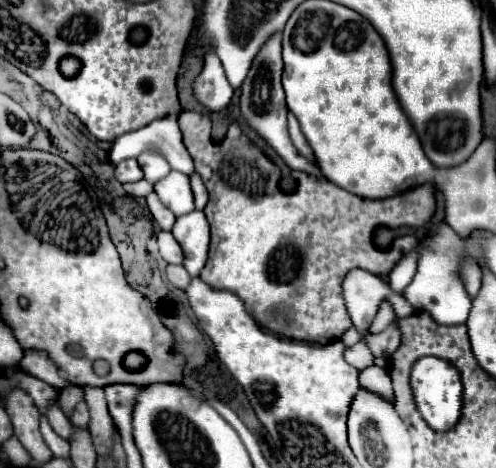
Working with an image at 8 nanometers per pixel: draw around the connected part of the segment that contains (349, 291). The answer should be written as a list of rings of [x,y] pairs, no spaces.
[[[353,269],[347,273],[343,281],[343,297],[345,297],[347,311],[351,315],[353,327],[361,335],[367,335],[367,329],[373,323],[381,301],[391,301],[397,317],[407,317],[409,313],[415,311],[405,301],[403,295],[393,293],[383,279],[363,269]]]

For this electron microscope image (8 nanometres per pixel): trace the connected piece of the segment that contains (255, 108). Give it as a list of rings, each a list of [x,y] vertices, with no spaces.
[[[281,33],[273,35],[263,51],[259,51],[257,59],[253,61],[253,67],[245,79],[245,83],[241,85],[241,101],[239,101],[239,107],[241,107],[241,113],[245,117],[245,121],[277,151],[277,155],[291,167],[291,169],[297,169],[297,171],[305,171],[307,175],[313,175],[313,177],[323,177],[321,175],[321,169],[307,161],[305,157],[299,155],[299,151],[293,147],[291,139],[289,139],[289,133],[287,133],[287,103],[285,103],[285,93],[283,93],[283,87],[281,87],[281,73],[283,73],[283,61],[281,61]]]

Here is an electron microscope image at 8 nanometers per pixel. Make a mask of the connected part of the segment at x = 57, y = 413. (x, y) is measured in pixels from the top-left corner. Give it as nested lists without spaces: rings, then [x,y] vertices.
[[[53,405],[53,407],[49,407],[47,417],[49,417],[49,423],[51,423],[53,431],[55,431],[59,437],[63,437],[65,441],[71,441],[71,437],[73,437],[73,425],[71,425],[69,419],[65,417],[65,413],[63,413],[59,407]]]

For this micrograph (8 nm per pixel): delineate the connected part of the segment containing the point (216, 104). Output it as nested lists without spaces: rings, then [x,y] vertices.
[[[213,53],[205,57],[205,67],[201,75],[195,79],[193,91],[195,97],[211,111],[221,111],[223,107],[229,105],[233,97],[233,87],[225,77],[221,61]]]

